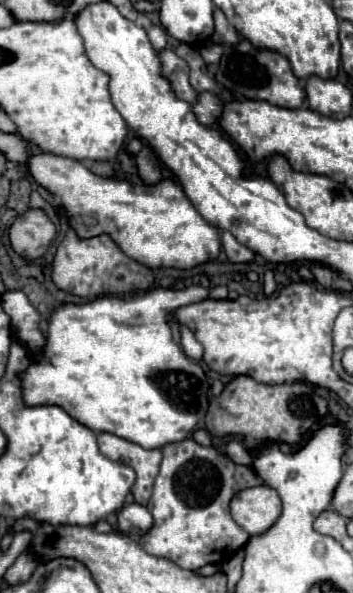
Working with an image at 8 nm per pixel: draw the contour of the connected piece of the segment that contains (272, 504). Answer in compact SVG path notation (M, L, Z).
M267 485L243 489L231 499L231 517L249 535L259 535L269 529L281 513L281 499Z

